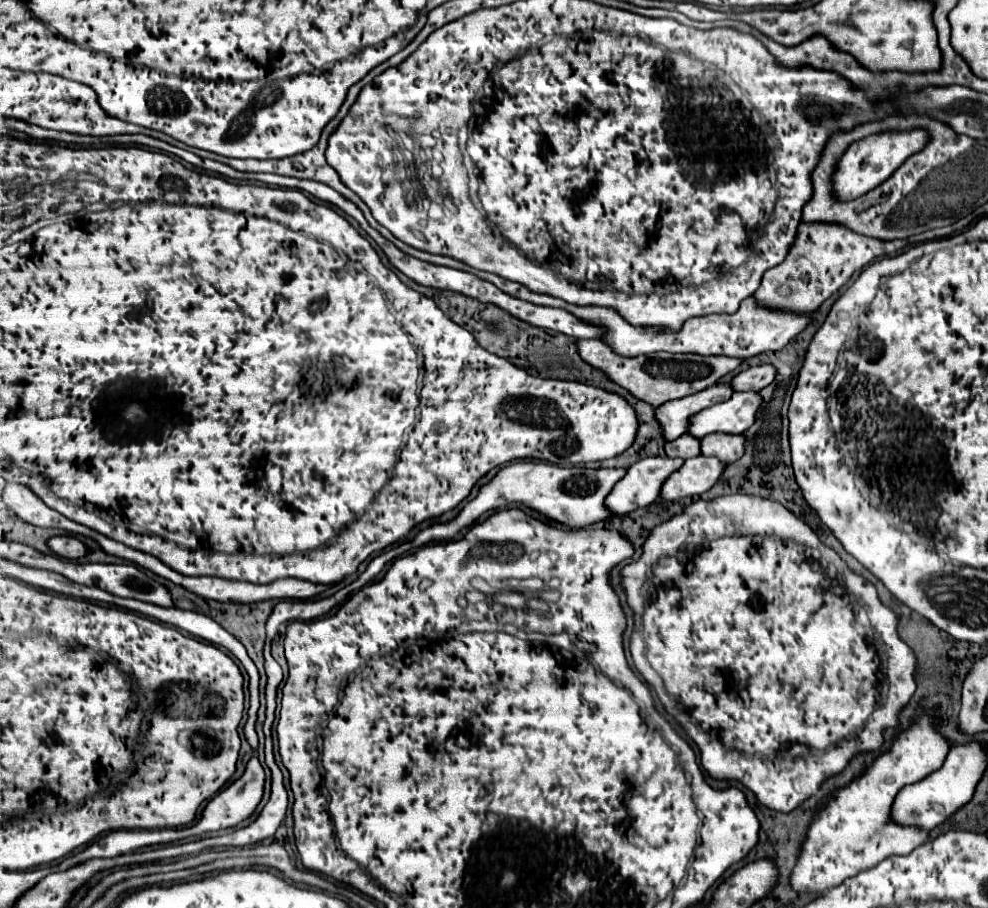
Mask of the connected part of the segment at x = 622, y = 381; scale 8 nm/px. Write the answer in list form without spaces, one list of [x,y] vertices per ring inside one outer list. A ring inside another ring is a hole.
[[[599,339],[579,341],[579,355],[583,355],[583,359],[593,367],[599,367],[601,371],[605,371],[611,377],[611,381],[619,383],[631,395],[651,403],[653,407],[661,407],[667,401],[675,401],[675,399],[699,393],[709,385],[717,383],[727,373],[735,371],[743,363],[743,359],[735,359],[727,355],[697,355],[697,353],[693,355],[693,353],[667,353],[667,351],[625,357],[615,353],[607,343]]]

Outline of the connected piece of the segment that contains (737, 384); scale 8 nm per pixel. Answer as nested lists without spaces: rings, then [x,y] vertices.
[[[763,363],[741,371],[737,377],[733,377],[731,385],[735,391],[761,391],[763,387],[773,383],[775,375],[777,375],[777,369],[771,363]]]

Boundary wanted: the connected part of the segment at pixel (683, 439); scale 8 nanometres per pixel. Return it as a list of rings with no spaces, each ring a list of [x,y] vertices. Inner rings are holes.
[[[681,435],[675,441],[669,441],[665,445],[667,457],[681,457],[681,459],[691,459],[701,455],[701,439],[693,435]]]

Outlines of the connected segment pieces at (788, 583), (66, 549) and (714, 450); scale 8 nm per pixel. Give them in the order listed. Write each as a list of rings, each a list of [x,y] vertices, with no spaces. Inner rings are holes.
[[[727,495],[727,497],[717,497],[711,501],[695,501],[687,507],[687,513],[683,511],[681,515],[675,515],[675,517],[681,517],[681,519],[673,519],[673,537],[671,539],[661,537],[659,545],[647,545],[647,549],[643,549],[645,553],[641,555],[641,559],[629,563],[623,569],[623,585],[627,591],[627,603],[634,613],[634,631],[631,635],[633,663],[637,667],[637,671],[643,675],[643,679],[649,685],[653,685],[653,689],[657,691],[661,701],[663,701],[663,687],[667,687],[667,691],[671,691],[671,695],[675,695],[675,707],[685,709],[689,713],[689,715],[683,715],[683,711],[675,709],[673,711],[674,719],[688,738],[698,745],[701,751],[700,764],[713,779],[741,781],[747,789],[751,789],[757,795],[757,799],[763,805],[767,805],[769,809],[775,809],[775,811],[789,813],[801,801],[815,795],[819,785],[827,777],[843,771],[847,761],[857,751],[875,751],[881,747],[883,731],[887,727],[897,725],[899,709],[903,705],[907,705],[907,701],[915,693],[915,679],[913,679],[915,653],[897,637],[895,613],[877,601],[875,587],[869,585],[859,575],[853,577],[853,573],[847,569],[845,563],[841,563],[841,559],[837,557],[835,551],[829,549],[829,559],[827,559],[825,549],[813,530],[807,527],[803,519],[795,516],[791,511],[787,511],[781,503],[775,503],[771,499],[749,497],[749,495]],[[681,549],[683,549],[683,555],[679,555],[679,559],[665,559],[667,555],[677,555]],[[871,619],[877,619],[875,627],[871,625]],[[791,749],[797,749],[797,751],[799,749],[815,749],[815,751],[805,753],[805,755],[791,755],[793,753]],[[751,753],[767,757],[767,759],[749,759]]]
[[[61,535],[61,537],[51,537],[49,539],[49,547],[53,549],[55,555],[63,557],[63,559],[81,559],[89,553],[87,545],[81,543],[77,537],[71,535]]]
[[[711,433],[703,437],[703,455],[717,457],[723,463],[735,463],[745,455],[745,437],[729,433]]]

